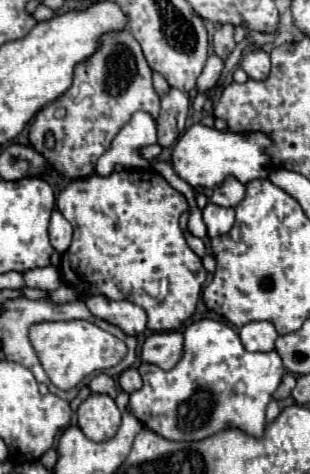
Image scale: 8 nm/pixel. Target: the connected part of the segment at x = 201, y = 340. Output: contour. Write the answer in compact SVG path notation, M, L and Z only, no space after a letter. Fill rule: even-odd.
M201 319L191 323L185 331L185 353L181 361L171 369L163 371L157 365L141 363L139 373L143 377L143 387L131 393L127 411L133 413L147 429L169 439L169 441L201 441L225 429L241 429L251 437L261 437L265 429L265 407L271 401L271 395L281 383L285 367L281 357L275 351L269 353L251 353L243 347L235 329L223 321Z

